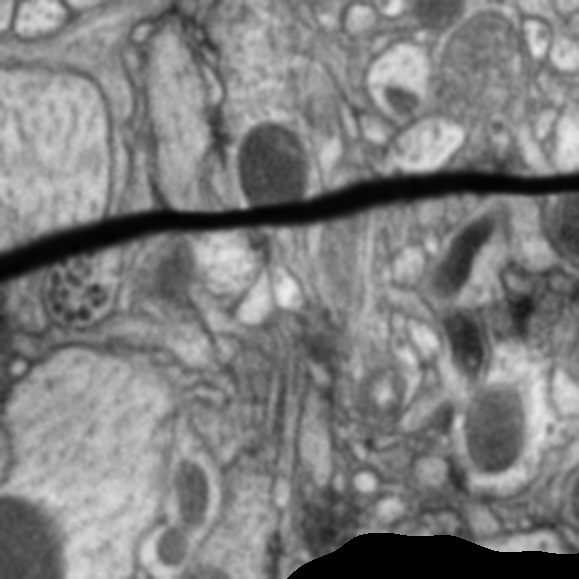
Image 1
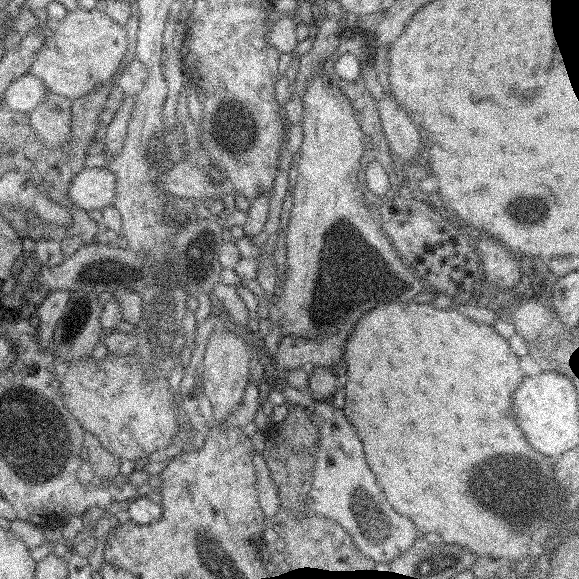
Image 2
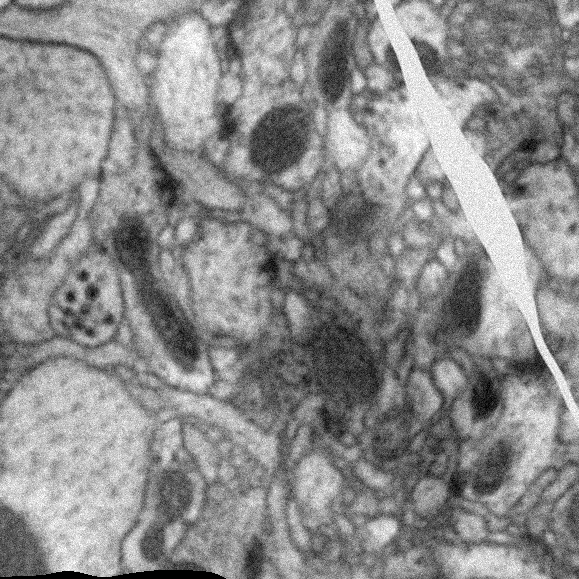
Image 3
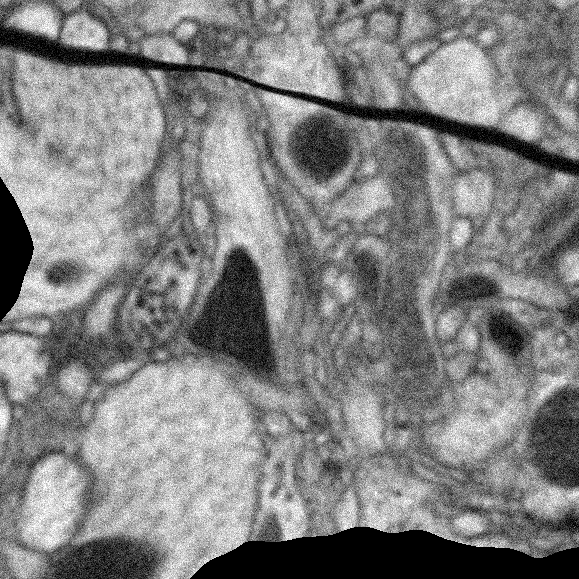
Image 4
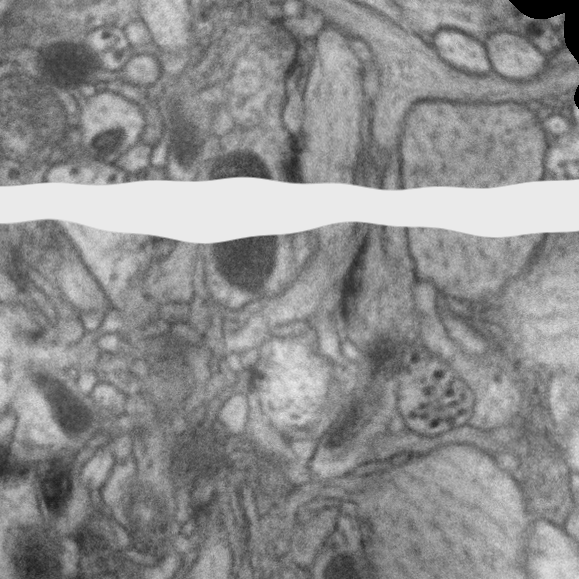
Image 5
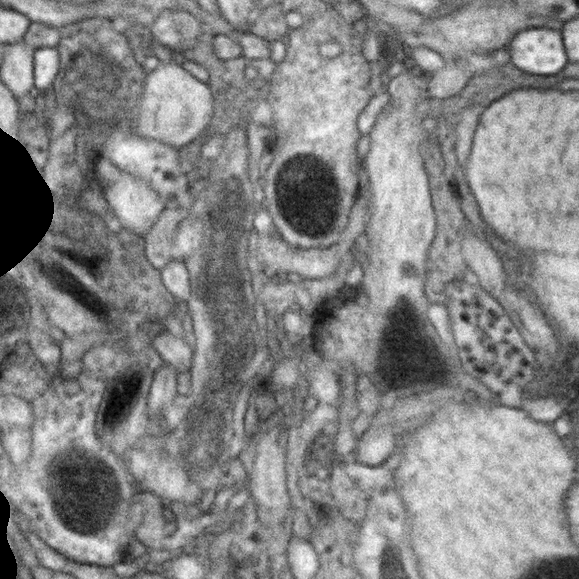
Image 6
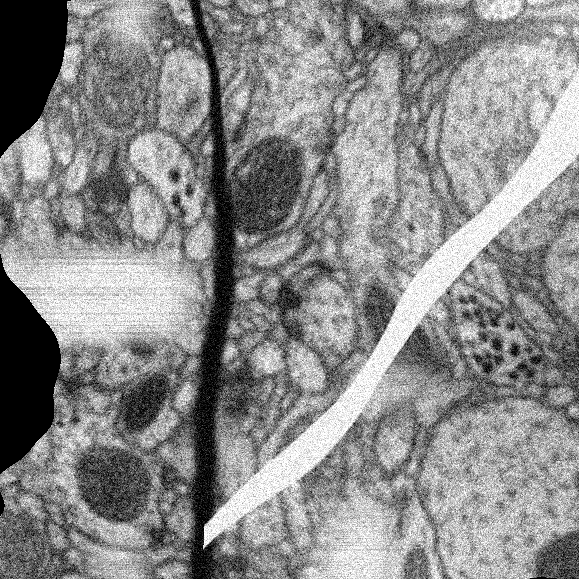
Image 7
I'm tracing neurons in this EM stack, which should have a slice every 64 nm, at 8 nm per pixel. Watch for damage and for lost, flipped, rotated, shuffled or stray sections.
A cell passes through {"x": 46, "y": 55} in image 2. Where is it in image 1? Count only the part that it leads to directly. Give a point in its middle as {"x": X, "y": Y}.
{"x": 398, "y": 84}

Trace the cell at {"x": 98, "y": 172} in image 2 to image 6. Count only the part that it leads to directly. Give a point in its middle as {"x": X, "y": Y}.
{"x": 191, "y": 238}

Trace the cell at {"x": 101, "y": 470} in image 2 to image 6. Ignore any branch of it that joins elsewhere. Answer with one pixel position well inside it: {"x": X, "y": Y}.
{"x": 153, "y": 530}

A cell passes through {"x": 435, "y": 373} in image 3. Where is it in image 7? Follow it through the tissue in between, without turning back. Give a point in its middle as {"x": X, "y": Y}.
{"x": 190, "y": 390}

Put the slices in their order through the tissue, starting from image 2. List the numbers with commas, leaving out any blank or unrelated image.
2, 4, 6, 7, 1, 5, 3

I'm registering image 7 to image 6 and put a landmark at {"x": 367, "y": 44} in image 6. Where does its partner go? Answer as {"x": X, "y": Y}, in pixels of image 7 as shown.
{"x": 348, "y": 31}

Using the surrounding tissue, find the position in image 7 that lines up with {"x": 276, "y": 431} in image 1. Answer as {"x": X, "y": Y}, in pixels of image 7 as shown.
{"x": 319, "y": 523}

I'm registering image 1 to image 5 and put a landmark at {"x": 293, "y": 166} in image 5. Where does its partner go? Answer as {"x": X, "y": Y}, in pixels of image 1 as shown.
{"x": 215, "y": 137}

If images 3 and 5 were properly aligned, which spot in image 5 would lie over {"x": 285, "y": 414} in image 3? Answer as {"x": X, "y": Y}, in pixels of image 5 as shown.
{"x": 246, "y": 499}

